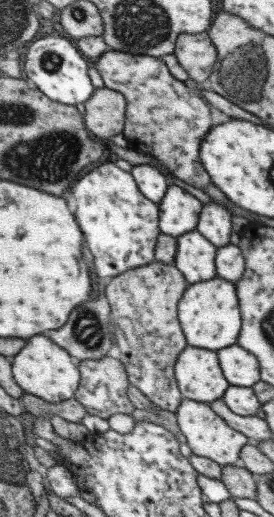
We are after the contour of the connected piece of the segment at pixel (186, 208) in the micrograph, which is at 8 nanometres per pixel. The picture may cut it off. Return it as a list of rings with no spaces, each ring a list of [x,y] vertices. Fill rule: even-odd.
[[[170,185],[158,202],[157,228],[166,236],[179,237],[195,230],[202,203],[179,186]]]

